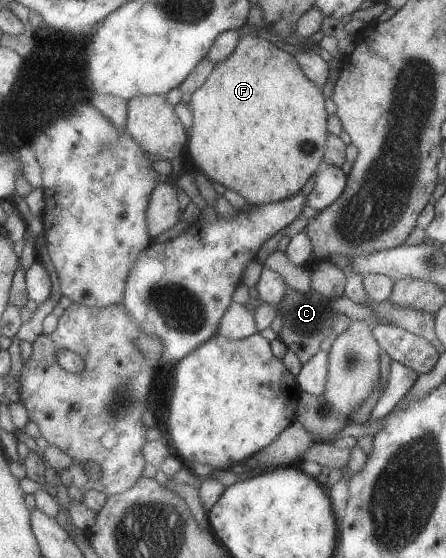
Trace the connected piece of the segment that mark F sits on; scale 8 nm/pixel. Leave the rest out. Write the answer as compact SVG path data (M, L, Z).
M255 34L240 36L231 54L211 69L203 86L186 97L192 114L187 149L195 166L210 181L234 190L249 205L291 198L323 166L329 114L320 89L304 76L292 54Z

